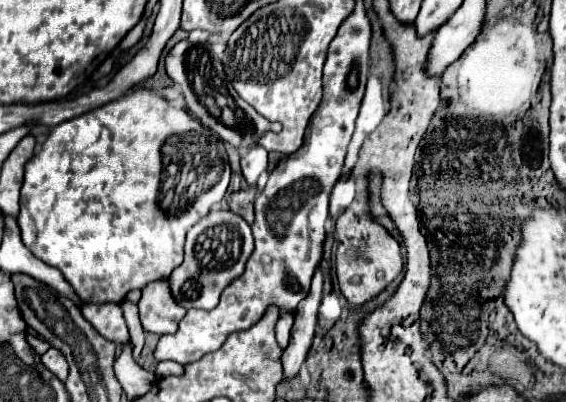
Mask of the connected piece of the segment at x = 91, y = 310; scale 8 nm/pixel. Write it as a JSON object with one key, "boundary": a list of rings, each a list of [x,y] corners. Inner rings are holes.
{"boundary":[[[84,303],[84,305],[80,305],[80,311],[84,317],[88,317],[88,323],[96,331],[100,331],[100,335],[104,339],[122,347],[122,355],[132,355],[132,347],[128,347],[130,335],[128,335],[128,327],[124,323],[124,315],[122,315],[120,305]]]}

